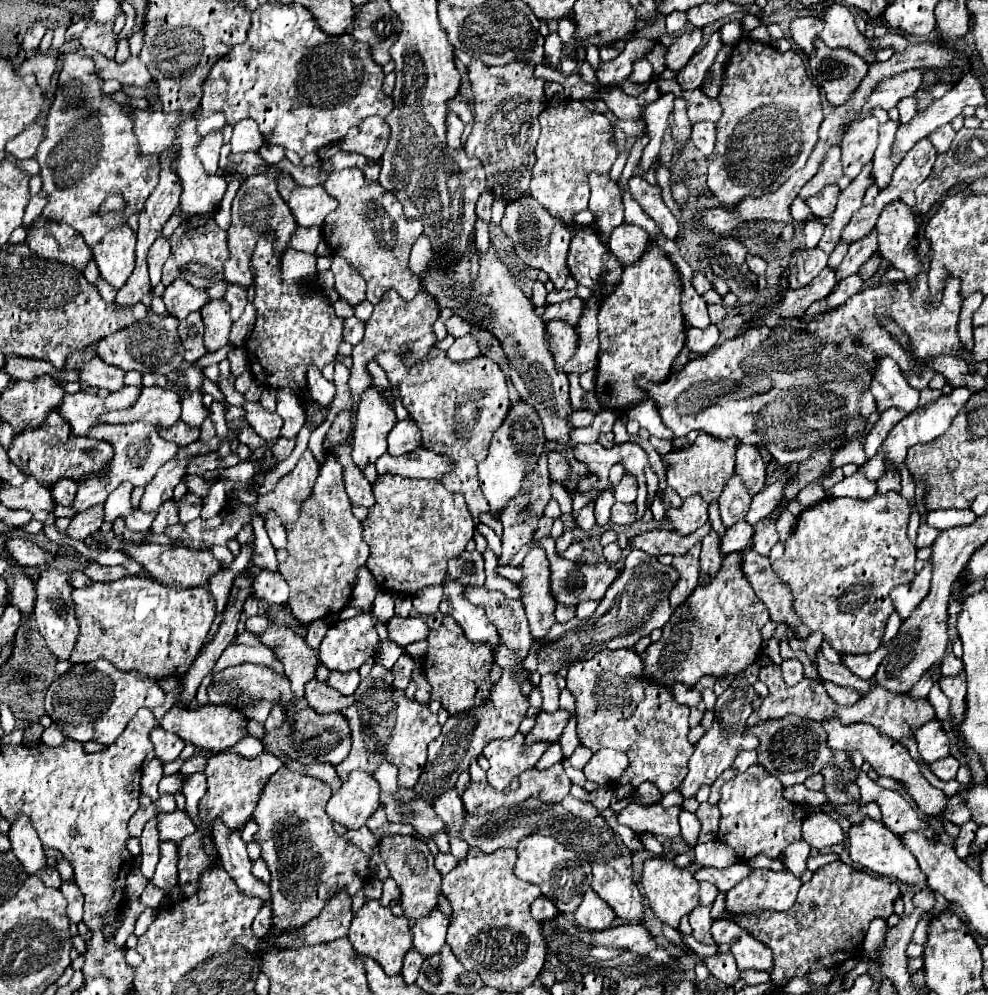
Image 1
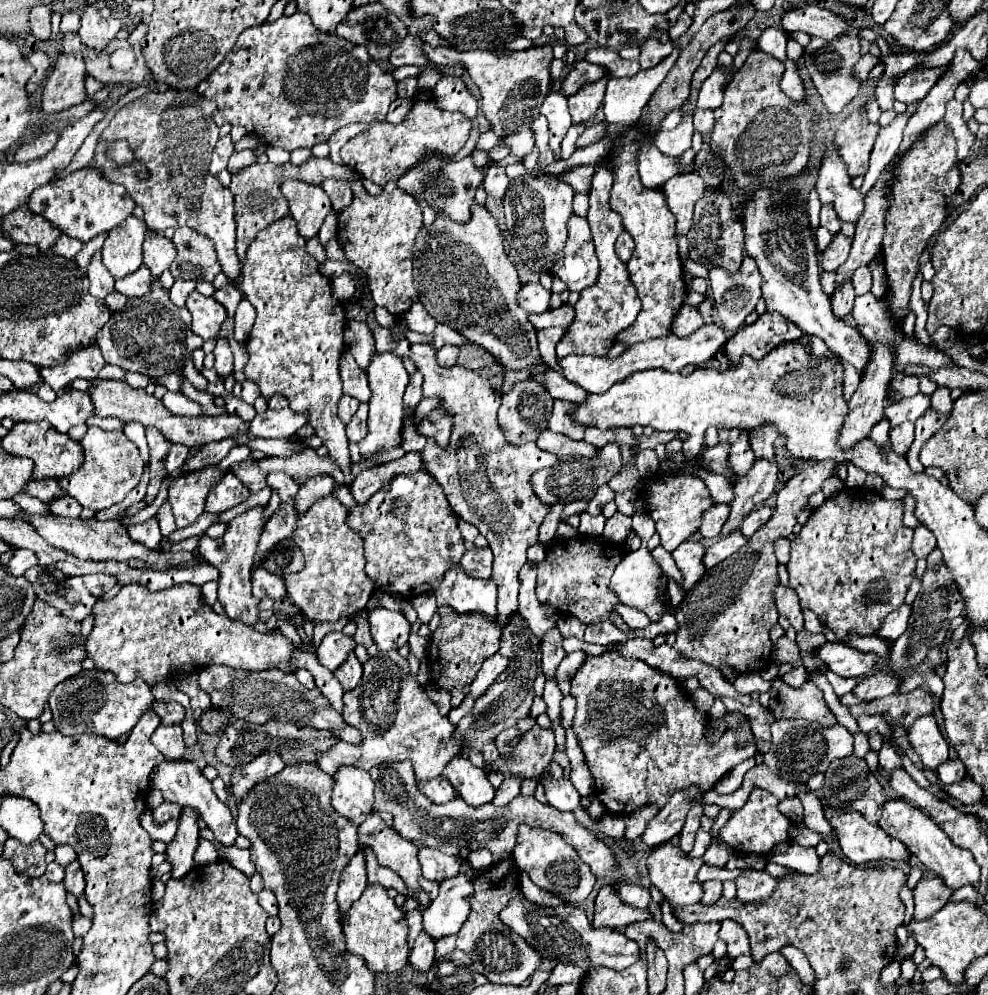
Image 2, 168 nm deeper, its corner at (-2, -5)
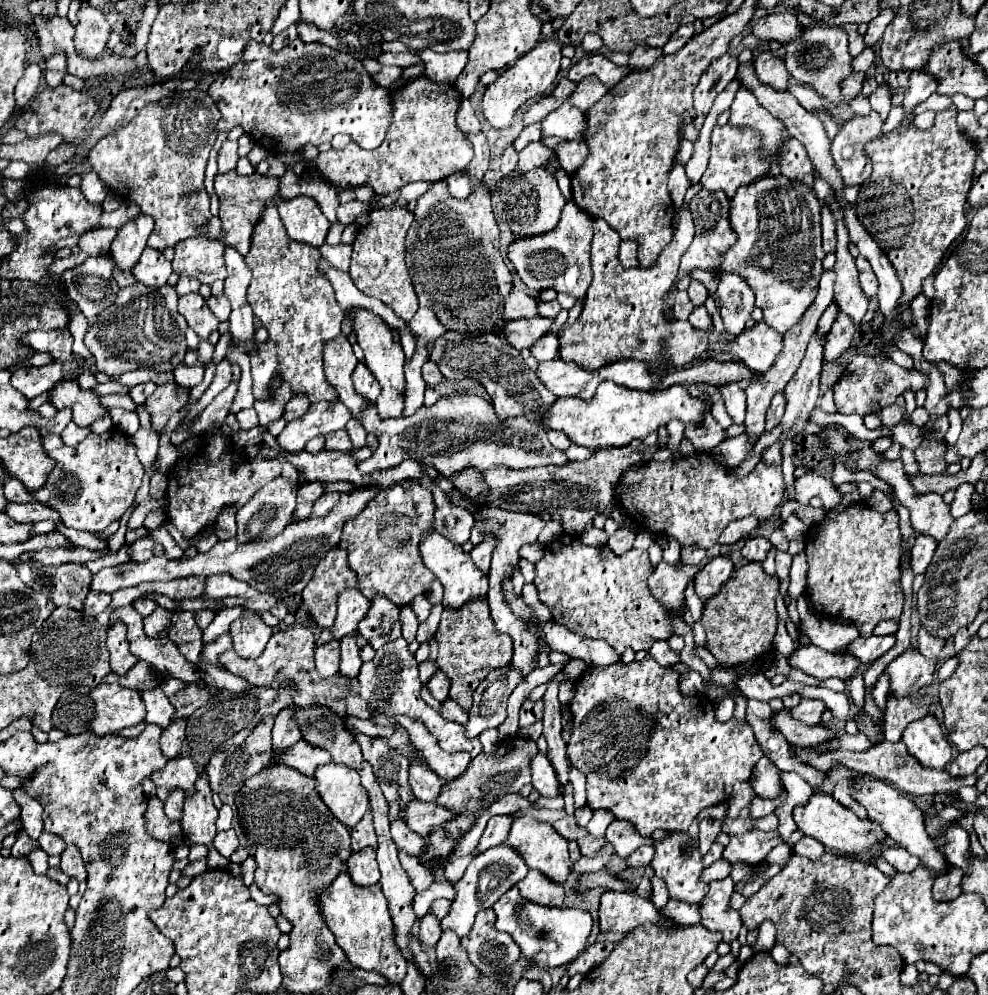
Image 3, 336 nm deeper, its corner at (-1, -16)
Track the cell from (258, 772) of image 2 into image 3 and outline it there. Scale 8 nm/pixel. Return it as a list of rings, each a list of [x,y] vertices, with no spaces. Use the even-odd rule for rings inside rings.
[[[290,708],[280,710],[280,714],[276,716],[276,722],[274,722],[274,730],[272,730],[274,746],[272,746],[272,764],[270,766],[274,766],[276,760],[282,756],[282,752],[286,752],[286,748],[292,748],[300,738],[302,738],[300,730],[292,720],[292,710]]]

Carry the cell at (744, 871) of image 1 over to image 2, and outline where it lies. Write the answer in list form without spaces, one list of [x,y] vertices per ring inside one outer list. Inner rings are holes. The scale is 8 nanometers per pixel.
[[[705,881],[703,883],[703,891],[705,891],[705,895],[703,895],[703,899],[701,899],[701,903],[703,905],[711,905],[711,903],[715,903],[719,897],[721,897],[721,881]]]

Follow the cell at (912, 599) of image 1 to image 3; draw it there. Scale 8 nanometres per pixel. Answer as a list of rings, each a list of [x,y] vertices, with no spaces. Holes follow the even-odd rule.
[[[894,634],[870,636],[870,638],[862,638],[860,636],[846,648],[846,652],[856,656],[862,664],[868,664],[868,662],[874,662],[880,656],[884,656],[894,644],[896,644],[896,636]]]

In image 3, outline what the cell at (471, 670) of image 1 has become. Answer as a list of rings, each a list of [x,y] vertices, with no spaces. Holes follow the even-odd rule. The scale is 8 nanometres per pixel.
[[[472,600],[460,610],[442,612],[436,640],[440,646],[436,664],[450,680],[450,698],[464,710],[472,706],[472,692],[486,678],[486,674],[494,668],[508,666],[512,660],[512,640],[510,636],[496,632],[488,610],[488,600]]]

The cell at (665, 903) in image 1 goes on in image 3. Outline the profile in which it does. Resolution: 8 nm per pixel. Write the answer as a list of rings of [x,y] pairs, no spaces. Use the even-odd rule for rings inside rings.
[[[678,832],[664,840],[656,840],[656,856],[652,860],[654,874],[666,882],[668,896],[686,904],[700,904],[704,894],[708,892],[708,884],[700,880],[702,872],[702,854],[698,852],[698,840],[692,840],[686,832]]]

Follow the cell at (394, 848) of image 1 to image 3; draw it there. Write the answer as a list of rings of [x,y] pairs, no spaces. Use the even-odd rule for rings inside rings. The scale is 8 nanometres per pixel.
[[[370,810],[364,814],[364,818],[350,830],[352,836],[352,850],[358,852],[362,848],[374,848],[376,850],[376,834],[372,826],[372,816]]]

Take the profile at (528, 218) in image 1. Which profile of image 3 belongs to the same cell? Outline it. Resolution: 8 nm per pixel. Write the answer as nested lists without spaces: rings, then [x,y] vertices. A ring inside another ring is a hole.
[[[534,168],[530,172],[514,170],[510,176],[502,180],[500,188],[504,212],[514,236],[536,236],[540,232],[552,232],[558,226],[562,208],[566,206],[566,198],[562,196],[558,182],[552,174],[544,172],[542,168]]]

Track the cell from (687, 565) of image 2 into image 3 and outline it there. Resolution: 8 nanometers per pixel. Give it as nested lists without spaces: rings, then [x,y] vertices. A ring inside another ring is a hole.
[[[684,548],[682,550],[682,564],[690,564],[690,566],[698,566],[702,560],[706,558],[706,550],[702,548]]]

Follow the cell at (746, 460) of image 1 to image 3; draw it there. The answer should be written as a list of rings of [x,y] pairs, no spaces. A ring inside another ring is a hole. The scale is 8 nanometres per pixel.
[[[776,394],[776,396],[772,398],[772,404],[770,404],[768,414],[766,414],[766,432],[772,432],[772,430],[778,426],[780,418],[782,418],[782,414],[784,414],[784,404],[786,404],[784,394]]]

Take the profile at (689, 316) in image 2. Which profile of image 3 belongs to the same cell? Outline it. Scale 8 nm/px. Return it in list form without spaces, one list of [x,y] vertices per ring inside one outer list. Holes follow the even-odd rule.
[[[686,204],[676,208],[678,224],[672,242],[664,248],[652,268],[634,268],[626,270],[618,262],[620,236],[604,220],[594,220],[594,238],[592,238],[592,270],[594,280],[584,298],[584,310],[580,318],[566,328],[560,338],[560,356],[566,362],[576,362],[586,370],[602,368],[618,358],[636,358],[652,364],[654,370],[662,368],[660,344],[666,344],[664,356],[674,366],[682,366],[702,354],[708,346],[708,332],[696,330],[688,320],[676,320],[668,324],[662,312],[662,298],[668,292],[672,280],[678,274],[678,264],[682,254],[692,242],[694,222]]]

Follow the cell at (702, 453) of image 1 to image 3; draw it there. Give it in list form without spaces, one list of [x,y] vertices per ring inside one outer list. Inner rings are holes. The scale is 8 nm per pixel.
[[[728,384],[720,388],[720,394],[726,402],[726,412],[732,418],[734,424],[742,424],[744,422],[744,414],[746,414],[746,394],[738,384]]]

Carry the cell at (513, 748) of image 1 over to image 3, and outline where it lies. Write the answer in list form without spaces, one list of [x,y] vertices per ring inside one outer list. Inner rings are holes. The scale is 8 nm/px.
[[[492,816],[482,838],[480,838],[480,844],[478,844],[478,852],[484,852],[492,846],[498,846],[506,840],[508,836],[508,830],[510,830],[510,824],[514,822],[514,816]]]

